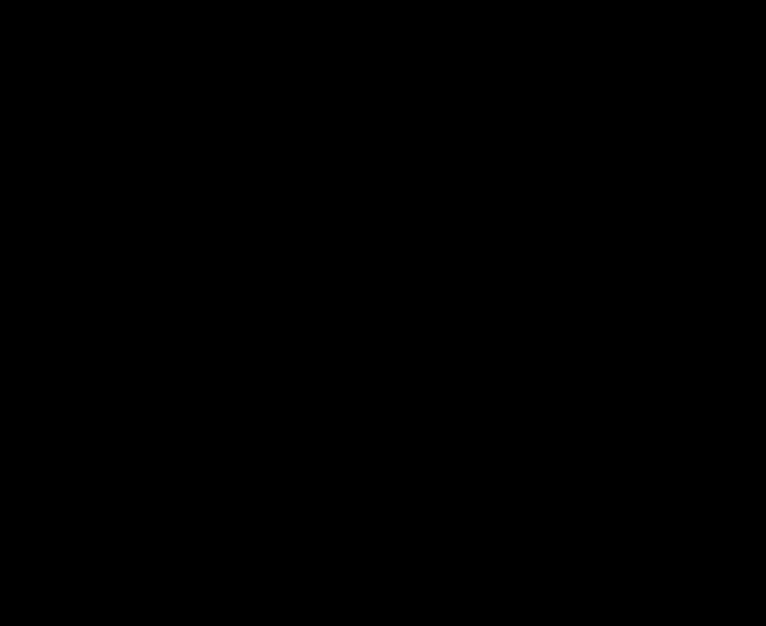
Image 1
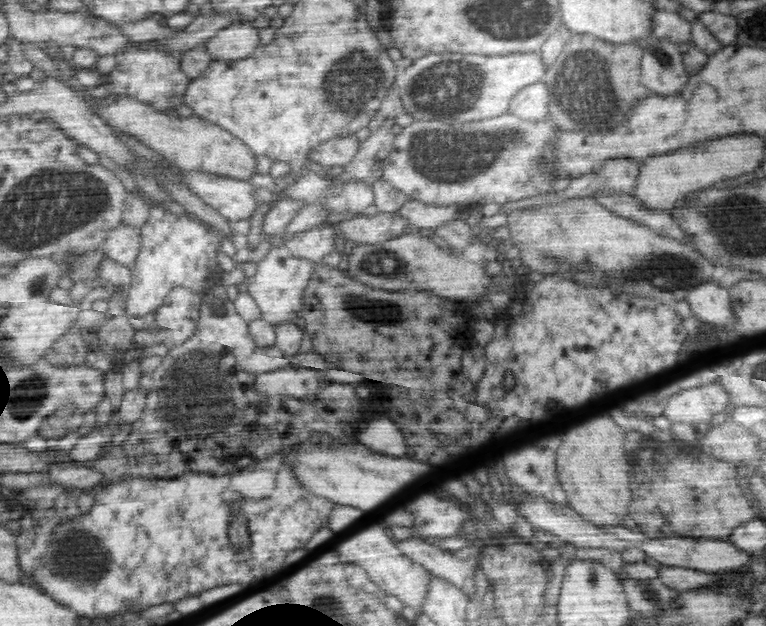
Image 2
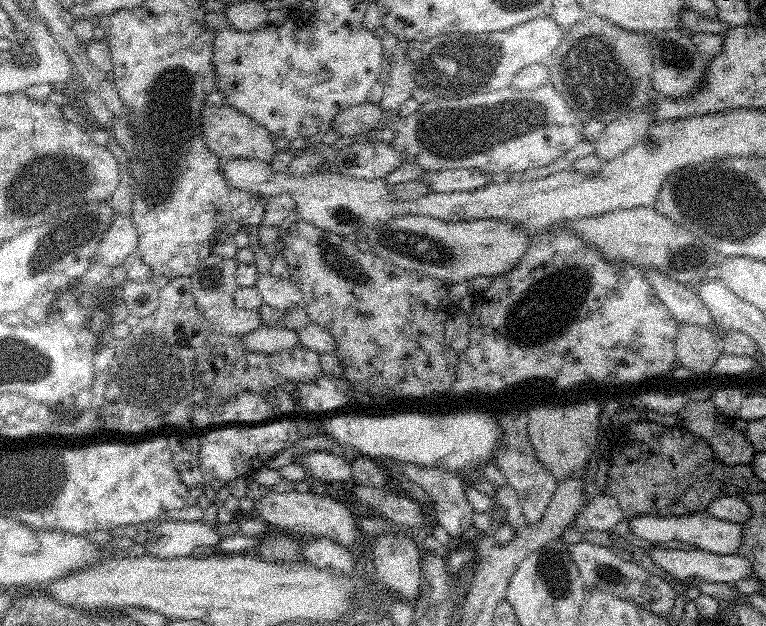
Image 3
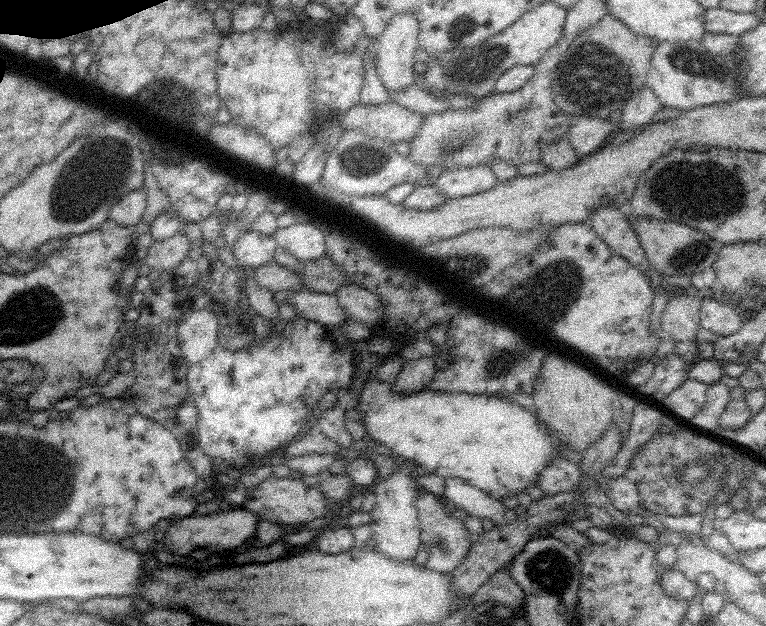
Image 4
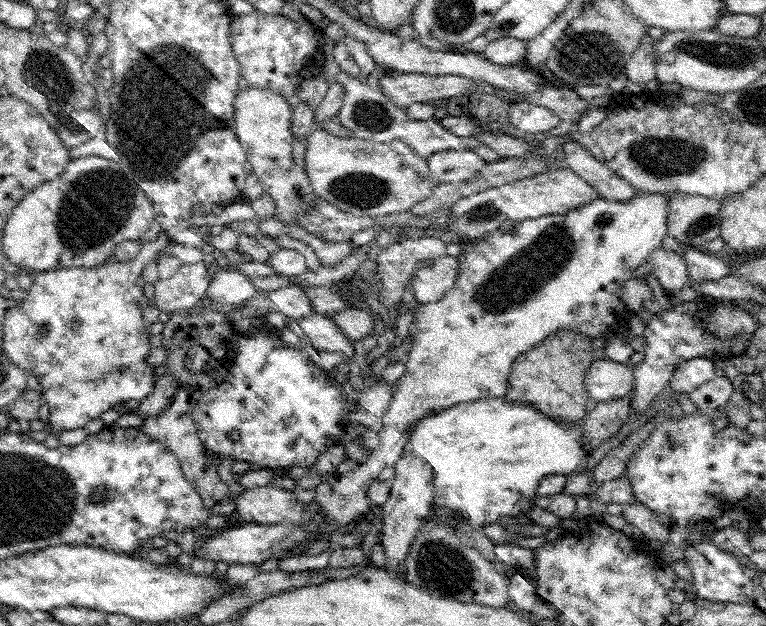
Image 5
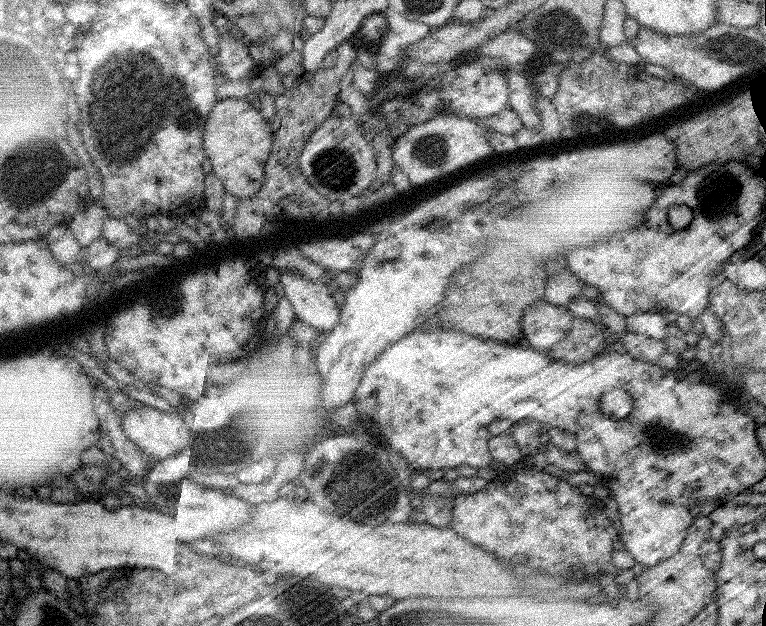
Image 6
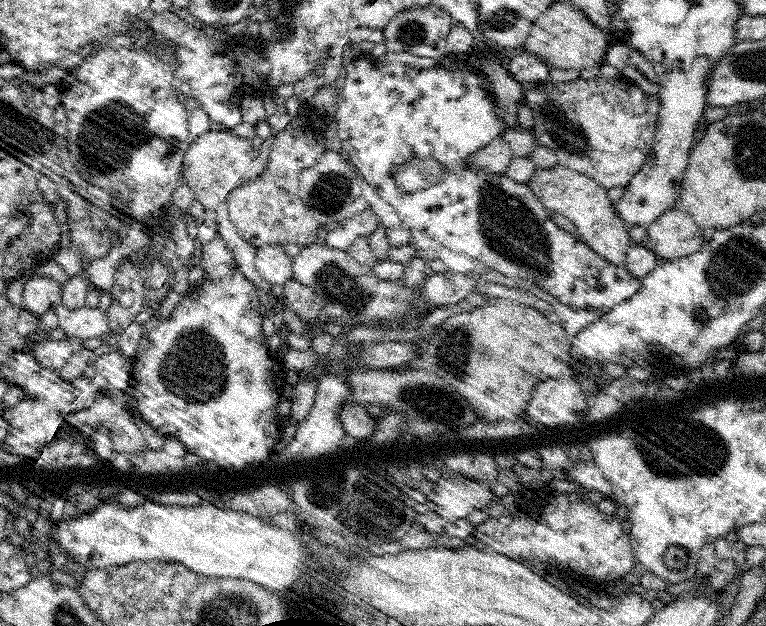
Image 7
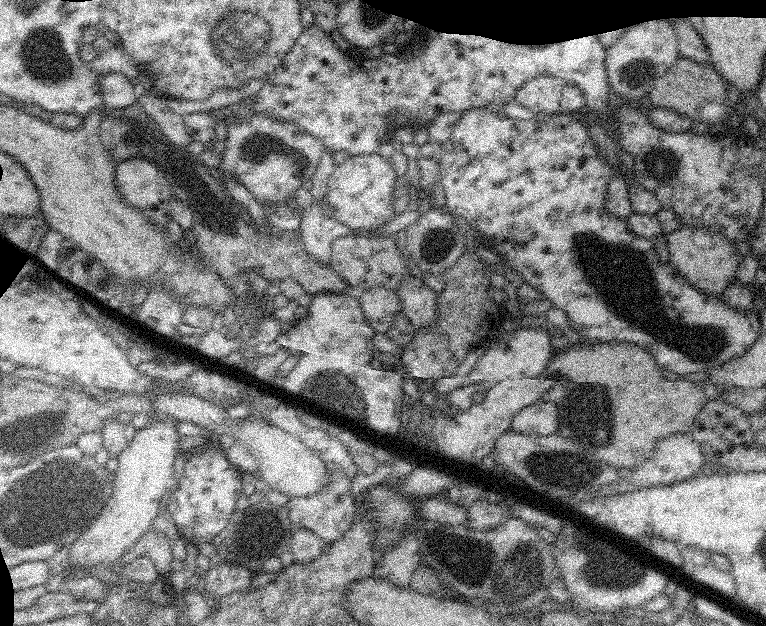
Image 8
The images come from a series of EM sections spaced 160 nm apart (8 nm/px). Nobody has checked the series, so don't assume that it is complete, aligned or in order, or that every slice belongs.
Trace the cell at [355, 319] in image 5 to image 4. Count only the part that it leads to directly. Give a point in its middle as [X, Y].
[359, 304]

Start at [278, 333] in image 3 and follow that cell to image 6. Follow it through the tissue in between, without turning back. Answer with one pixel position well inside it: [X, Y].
[313, 303]

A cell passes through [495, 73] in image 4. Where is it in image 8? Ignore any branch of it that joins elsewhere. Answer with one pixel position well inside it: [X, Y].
[648, 49]

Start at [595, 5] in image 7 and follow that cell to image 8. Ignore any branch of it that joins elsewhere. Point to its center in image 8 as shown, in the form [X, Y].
[691, 46]

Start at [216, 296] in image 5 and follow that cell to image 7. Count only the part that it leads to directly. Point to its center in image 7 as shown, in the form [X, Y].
[87, 322]

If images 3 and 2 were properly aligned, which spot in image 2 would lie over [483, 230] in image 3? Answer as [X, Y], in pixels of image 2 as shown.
[489, 252]

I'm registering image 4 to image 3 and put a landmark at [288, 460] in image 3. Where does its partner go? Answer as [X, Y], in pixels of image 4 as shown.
[295, 461]

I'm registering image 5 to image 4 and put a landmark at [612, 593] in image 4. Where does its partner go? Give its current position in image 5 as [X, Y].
[591, 598]

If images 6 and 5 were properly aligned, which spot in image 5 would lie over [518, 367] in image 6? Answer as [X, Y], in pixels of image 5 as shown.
[577, 423]

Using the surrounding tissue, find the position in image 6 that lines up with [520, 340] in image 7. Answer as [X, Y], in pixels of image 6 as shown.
[505, 259]

